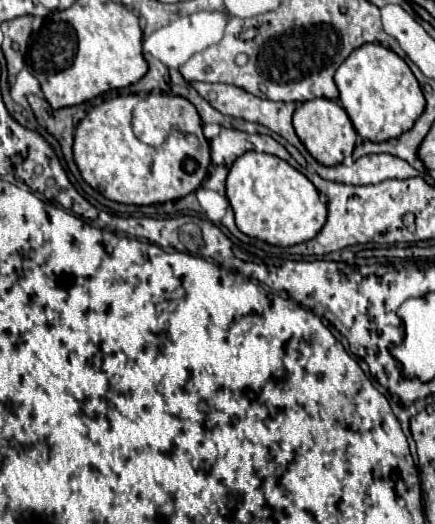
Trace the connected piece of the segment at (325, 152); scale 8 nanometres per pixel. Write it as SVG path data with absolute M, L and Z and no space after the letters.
M312 99L302 103L294 111L294 129L308 153L322 165L338 165L344 161L344 157L352 155L354 151L354 141L356 141L356 131L354 125L344 111L344 107L338 101L332 99Z

